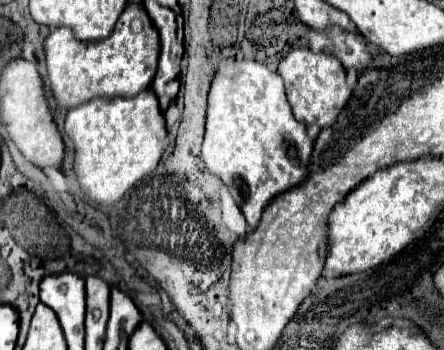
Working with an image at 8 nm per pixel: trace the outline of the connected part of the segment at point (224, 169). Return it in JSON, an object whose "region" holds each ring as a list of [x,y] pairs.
{"region":[[[222,57],[222,61],[218,61],[216,73],[212,75],[212,83],[208,91],[206,135],[202,143],[202,159],[204,159],[206,169],[228,187],[228,191],[232,193],[234,201],[242,209],[252,229],[258,225],[262,209],[276,195],[304,181],[310,153],[312,153],[312,141],[306,135],[306,127],[298,123],[292,115],[282,77],[254,59]]]}

